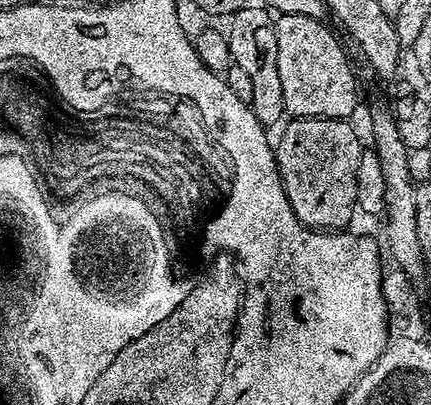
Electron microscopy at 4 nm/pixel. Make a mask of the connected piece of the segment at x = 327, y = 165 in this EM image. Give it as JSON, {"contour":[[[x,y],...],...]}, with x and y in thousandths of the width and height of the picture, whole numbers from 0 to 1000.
{"contour":[[[696,289],[671,301],[675,309],[654,328],[654,341],[640,348],[640,385],[654,449],[682,528],[710,558],[740,570],[784,570],[812,546],[812,533],[826,526],[831,501],[831,464],[826,462],[826,412],[835,402],[835,383],[845,365],[842,351],[831,351],[814,301],[773,289]]]}

